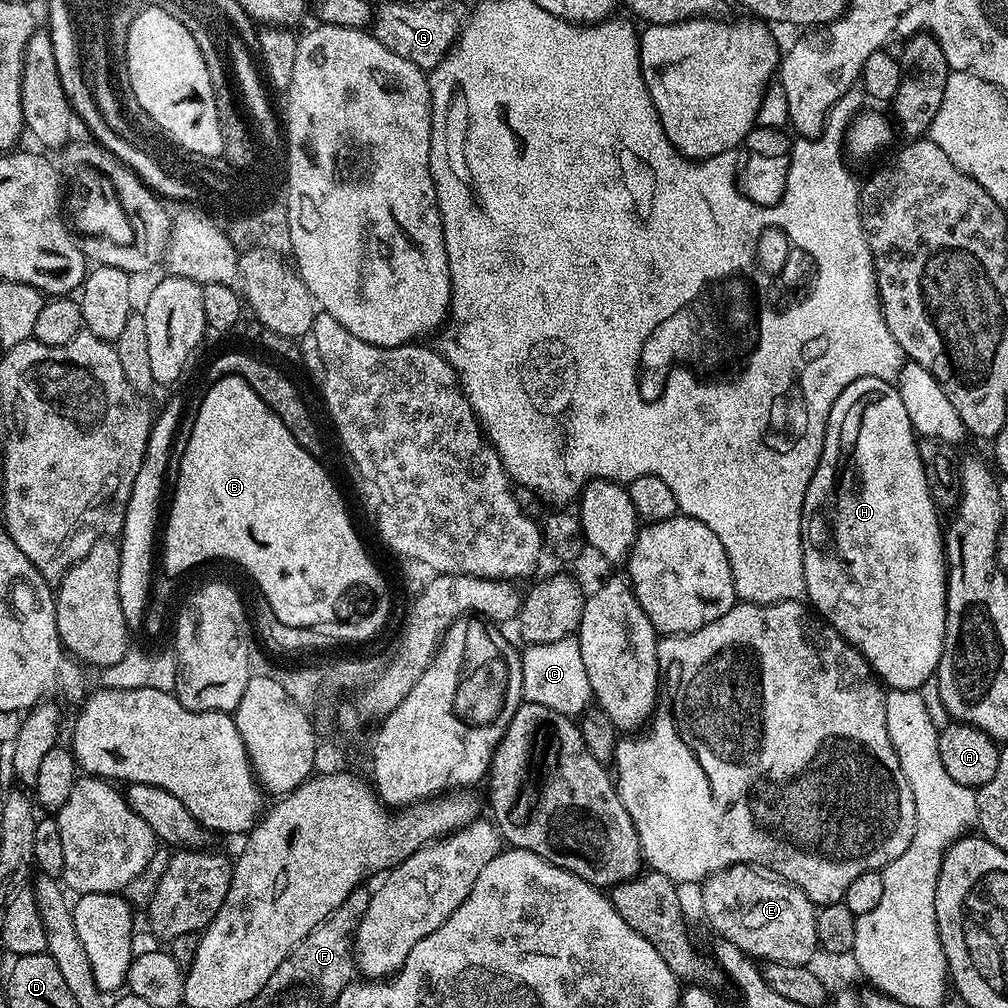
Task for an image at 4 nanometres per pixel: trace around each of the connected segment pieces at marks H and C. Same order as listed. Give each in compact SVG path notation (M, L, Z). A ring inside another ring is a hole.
M863 376L834 402L830 410L830 418L824 435L822 454L818 458L818 466L814 470L814 478L810 478L810 486L804 499L804 577L806 578L806 600L809 605L829 624L835 632L842 634L848 643L853 644L868 660L873 673L889 689L897 692L910 692L923 689L923 684L933 679L936 668L940 665L940 656L944 652L944 635L946 634L946 590L948 589L948 573L944 558L944 537L942 520L938 517L936 504L930 498L930 490L926 486L926 474L922 470L920 445L917 433L912 431L910 414L906 414L906 406L902 406L902 398L892 380L883 380L877 376Z
M575 637L554 643L527 645L521 653L522 684L527 703L549 706L565 716L577 717L593 699L592 687L583 665L580 643Z

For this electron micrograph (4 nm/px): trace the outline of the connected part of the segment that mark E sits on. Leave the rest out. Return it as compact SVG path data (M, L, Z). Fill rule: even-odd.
M735 864L709 876L703 881L700 890L704 916L720 940L734 942L734 946L741 948L745 956L760 962L786 962L805 966L813 963L812 955L818 952L818 908L810 902L810 898L806 898L806 894L802 894L802 890L787 880L765 874L751 864Z

